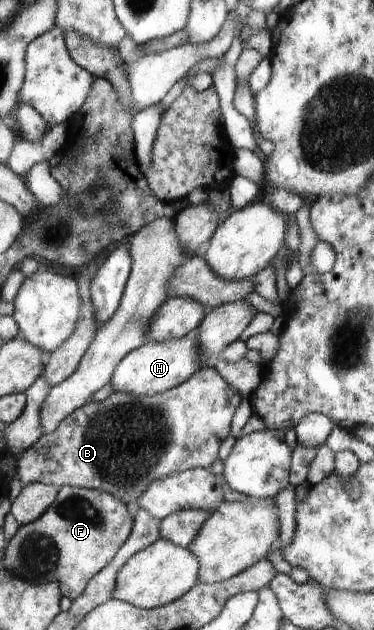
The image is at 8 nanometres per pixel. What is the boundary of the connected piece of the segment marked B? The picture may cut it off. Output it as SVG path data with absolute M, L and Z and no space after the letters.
M200 368L180 386L153 395L134 395L124 391L114 391L104 401L90 401L80 407L50 434L43 434L16 461L16 476L23 488L32 483L46 483L59 489L63 486L100 489L123 500L135 510L140 495L156 482L172 473L184 469L203 468L212 472L212 461L218 455L222 441L230 435L230 423L234 419L236 407L240 405L242 393L226 383L215 368Z

